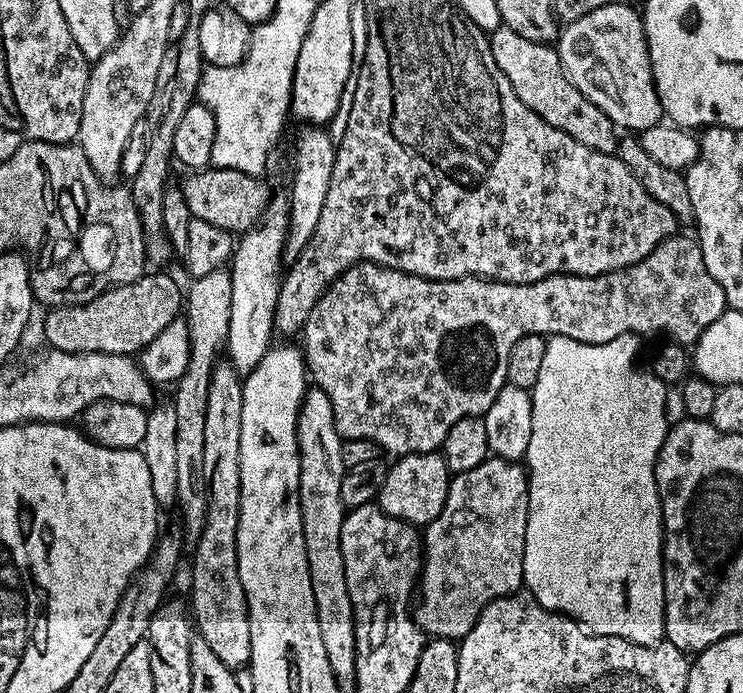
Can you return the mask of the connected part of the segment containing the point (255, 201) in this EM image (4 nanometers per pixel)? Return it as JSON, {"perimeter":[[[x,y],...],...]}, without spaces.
{"perimeter":[[[211,166],[193,171],[189,176],[192,177],[183,181],[182,187],[193,220],[210,222],[229,234],[243,234],[255,228],[268,210],[268,188],[260,176],[251,176],[242,170]]]}

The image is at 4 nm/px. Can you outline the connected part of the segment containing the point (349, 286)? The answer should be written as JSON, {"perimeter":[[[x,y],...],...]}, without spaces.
{"perimeter":[[[677,234],[666,238],[642,262],[626,266],[622,270],[608,272],[605,276],[547,276],[538,282],[529,284],[507,284],[497,280],[485,280],[478,276],[464,276],[460,280],[427,280],[414,274],[399,272],[393,268],[383,268],[380,264],[361,262],[344,273],[329,288],[324,291],[322,298],[310,310],[310,318],[306,318],[302,333],[302,351],[304,362],[314,381],[315,387],[321,388],[330,400],[334,410],[334,422],[338,434],[344,440],[369,440],[378,445],[385,453],[393,452],[393,457],[409,456],[412,452],[434,452],[443,445],[446,434],[450,434],[450,426],[454,422],[462,422],[462,418],[471,416],[483,417],[486,410],[490,410],[490,402],[498,398],[498,394],[508,383],[506,362],[510,358],[510,350],[518,338],[531,332],[539,332],[545,337],[569,336],[578,342],[587,344],[601,344],[610,342],[610,338],[618,338],[627,332],[668,331],[673,341],[685,346],[695,345],[696,340],[712,322],[726,311],[726,301],[722,286],[710,278],[710,270],[706,270],[706,262],[702,258],[699,243],[691,235]]]}

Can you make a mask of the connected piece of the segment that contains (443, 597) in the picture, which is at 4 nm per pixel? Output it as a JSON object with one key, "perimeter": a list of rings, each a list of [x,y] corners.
{"perimeter":[[[489,458],[474,466],[469,472],[457,472],[451,477],[448,485],[448,497],[446,506],[434,522],[430,522],[422,532],[422,567],[418,581],[418,599],[414,604],[414,619],[421,632],[432,638],[459,642],[464,639],[478,618],[482,610],[490,602],[494,602],[503,596],[511,596],[513,592],[521,591],[524,583],[524,547],[526,546],[526,522],[528,521],[528,474],[525,465],[511,460]]]}

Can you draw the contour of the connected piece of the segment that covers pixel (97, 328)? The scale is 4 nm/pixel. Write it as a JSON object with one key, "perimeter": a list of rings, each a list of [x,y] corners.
{"perimeter":[[[152,270],[140,276],[134,282],[122,284],[119,288],[108,288],[98,298],[85,304],[71,304],[61,308],[53,308],[44,320],[44,340],[49,349],[58,352],[101,352],[102,354],[118,354],[119,356],[132,356],[139,354],[144,347],[170,322],[174,322],[182,312],[182,288],[176,285],[172,276],[167,276],[167,271]]]}

